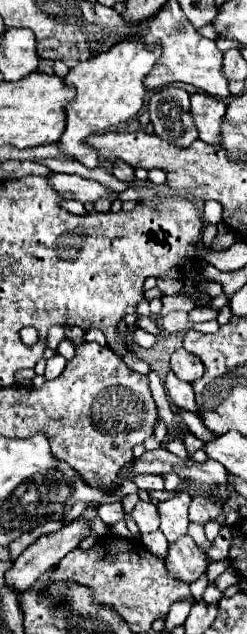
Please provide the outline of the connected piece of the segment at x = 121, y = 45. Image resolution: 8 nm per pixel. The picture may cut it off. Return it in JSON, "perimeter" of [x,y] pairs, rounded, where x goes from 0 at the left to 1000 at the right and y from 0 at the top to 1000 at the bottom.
{"perimeter":[[[547,54],[457,69],[433,82],[287,107],[263,126],[304,136],[312,151],[304,151],[304,161],[271,167],[271,202],[239,224],[255,240],[271,240],[279,246],[304,246],[304,252],[344,259],[352,265],[393,265],[393,246],[385,240],[368,240],[368,233],[336,230],[336,221],[360,211],[433,208],[425,202],[514,192],[522,186],[563,180],[579,167],[579,151],[587,151],[579,123],[611,114],[644,88],[652,88],[644,69],[628,69],[619,79],[595,79],[595,69],[579,66],[579,60]]]}

